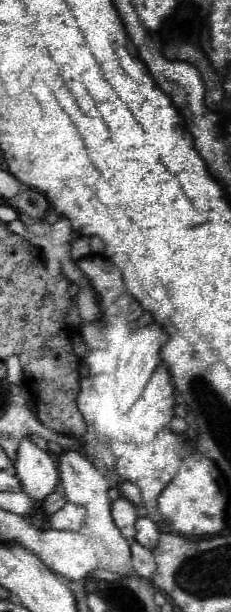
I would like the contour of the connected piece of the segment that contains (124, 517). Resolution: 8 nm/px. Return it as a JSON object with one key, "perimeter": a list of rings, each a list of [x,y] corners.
{"perimeter":[[[117,498],[111,506],[113,520],[121,534],[129,540],[135,542],[135,520],[137,520],[137,508],[127,500],[127,498]]]}

